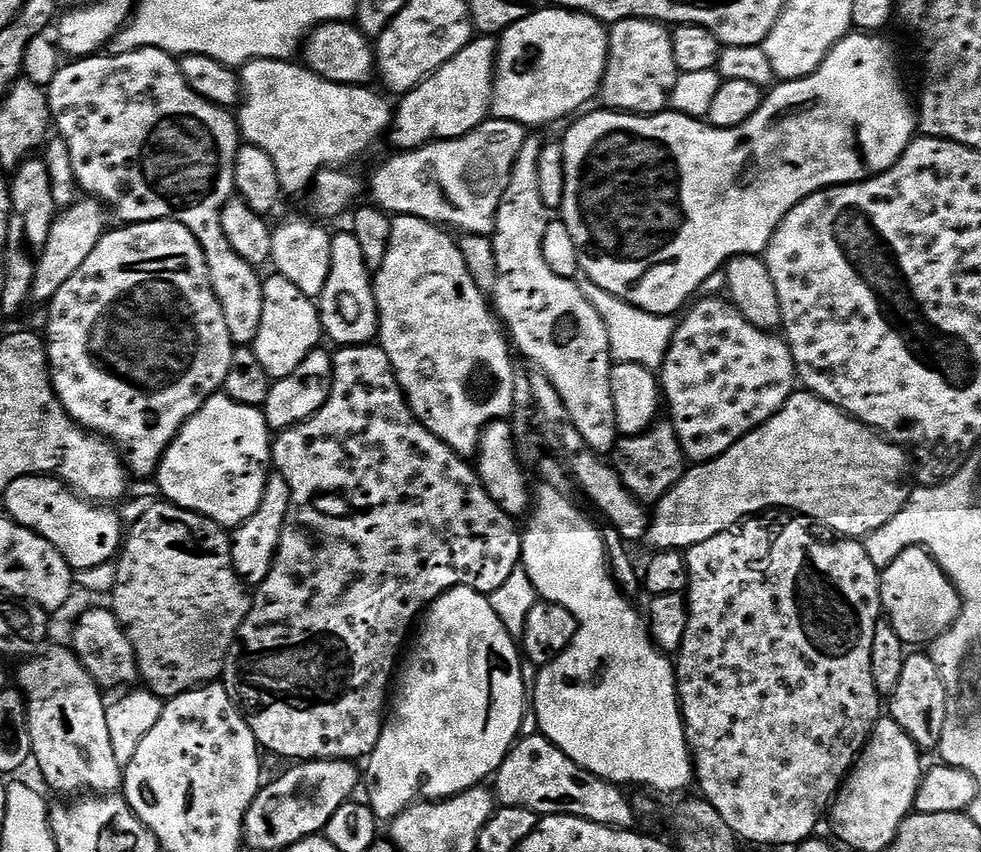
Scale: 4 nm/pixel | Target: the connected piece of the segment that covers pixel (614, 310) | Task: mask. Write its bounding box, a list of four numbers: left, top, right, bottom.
[579,278,677,370]

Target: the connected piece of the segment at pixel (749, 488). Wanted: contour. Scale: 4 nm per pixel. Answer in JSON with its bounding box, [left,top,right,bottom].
[646,391,910,552]

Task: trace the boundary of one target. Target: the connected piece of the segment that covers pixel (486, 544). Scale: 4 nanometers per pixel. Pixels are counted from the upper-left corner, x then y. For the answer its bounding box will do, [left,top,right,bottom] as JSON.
[222,343,522,762]

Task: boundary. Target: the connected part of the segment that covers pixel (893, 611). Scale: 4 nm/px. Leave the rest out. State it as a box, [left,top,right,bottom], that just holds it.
[880,547,962,648]

